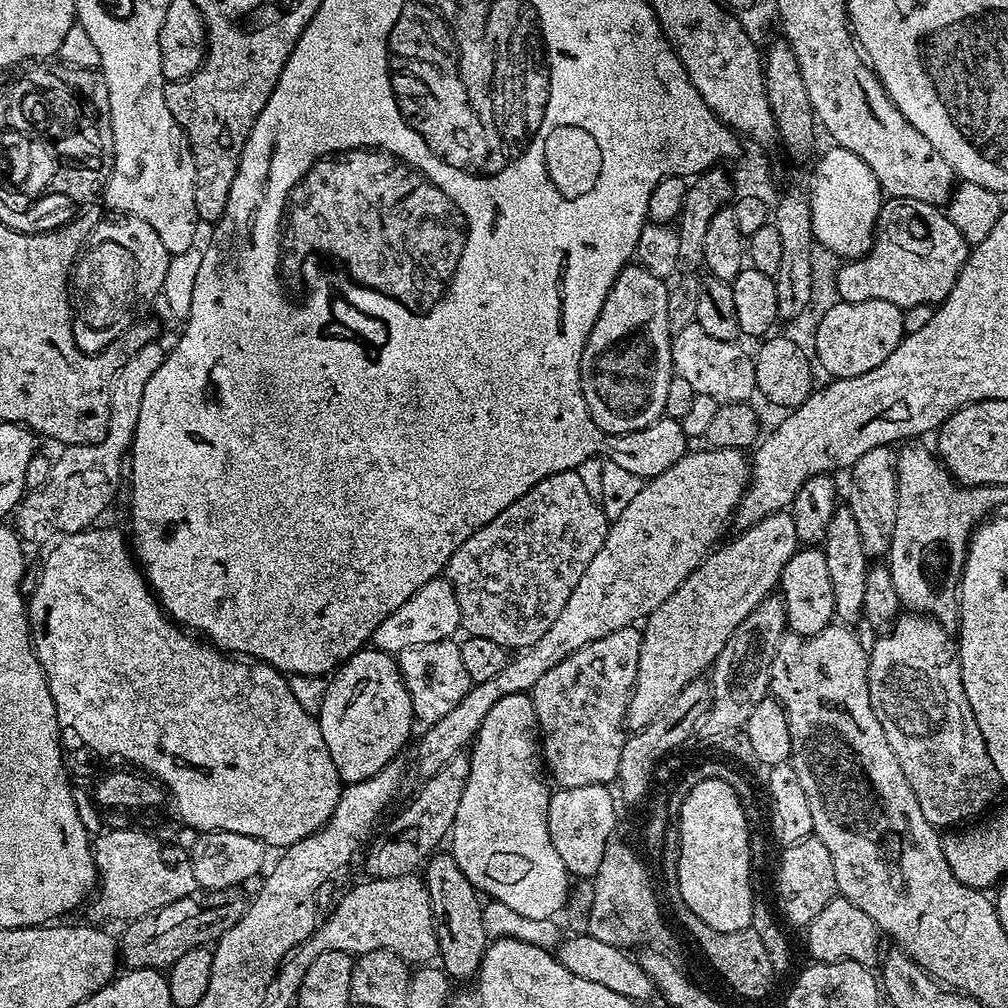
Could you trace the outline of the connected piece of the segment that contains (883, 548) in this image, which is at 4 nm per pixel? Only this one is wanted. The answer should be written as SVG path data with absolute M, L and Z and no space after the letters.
M891 447L870 450L852 464L850 475L852 485L848 488L846 506L858 521L862 546L870 558L887 557L894 538L894 521L898 519L899 474L896 452Z

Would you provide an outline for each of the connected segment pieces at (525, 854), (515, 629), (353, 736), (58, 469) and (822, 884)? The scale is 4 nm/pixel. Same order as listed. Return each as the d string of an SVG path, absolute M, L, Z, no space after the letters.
M506 694L494 702L476 732L470 759L470 778L450 833L450 851L458 870L470 878L477 892L510 906L522 918L559 917L568 900L570 874L550 842L550 788L544 785L542 737L531 695Z
M574 470L542 478L542 482L526 490L518 502L510 502L494 522L486 522L486 526L474 530L448 559L446 578L452 584L454 598L458 598L461 629L468 636L490 638L490 642L498 642L498 646L509 650L534 646L534 642L554 626L554 618L562 614L562 606L566 606L570 594L574 594L578 578L586 574L586 566L590 566L594 554L602 550L609 523L599 500L590 498L586 485Z
M365 646L345 660L327 681L318 717L326 750L338 766L344 784L362 782L401 755L412 732L414 717L397 657Z
M160 342L147 344L130 354L112 376L106 438L97 444L65 445L60 450L60 456L53 459L50 478L40 489L29 491L17 507L14 527L25 543L44 544L58 531L66 536L83 532L97 523L97 519L109 508L120 486L122 464L124 462L125 465L131 451L146 382L150 382L150 374L162 366L165 355L165 345L160 345Z
M815 838L789 844L781 852L784 853L780 856L780 869L776 872L776 900L780 903L778 912L785 921L788 919L794 927L804 930L838 895L834 862L830 858L830 850L826 850L824 843Z

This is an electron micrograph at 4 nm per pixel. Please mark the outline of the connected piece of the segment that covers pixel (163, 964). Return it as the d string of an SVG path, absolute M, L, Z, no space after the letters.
M235 888L208 890L203 893L204 904L216 916L192 916L192 896L182 898L170 906L161 908L159 912L151 912L149 916L139 916L123 925L124 933L118 936L118 956L125 969L158 968L167 970L172 967L186 950L202 948L220 939L220 935L238 918L242 918L244 908L240 904L241 893Z

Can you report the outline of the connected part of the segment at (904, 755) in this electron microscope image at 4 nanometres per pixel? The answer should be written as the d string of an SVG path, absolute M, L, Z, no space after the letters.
M900 614L896 619L896 623L887 632L877 635L875 638L877 639L876 645L871 645L868 658L870 706L874 710L878 722L882 722L886 742L890 742L890 750L894 750L894 758L898 758L898 766L902 766L902 774L906 774L906 782L910 782L910 790L914 790L914 798L918 798L918 806L922 806L922 814L926 814L926 822L930 822L937 830L948 830L953 826L960 826L965 822L972 822L983 817L989 811L987 808L991 806L992 799L1002 791L1002 785L994 762L990 762L990 754L986 750L982 730L978 730L978 722L974 722L974 710L970 710L970 702L966 698L966 690L962 686L960 653L953 633L949 629L943 628L931 616L925 614Z

